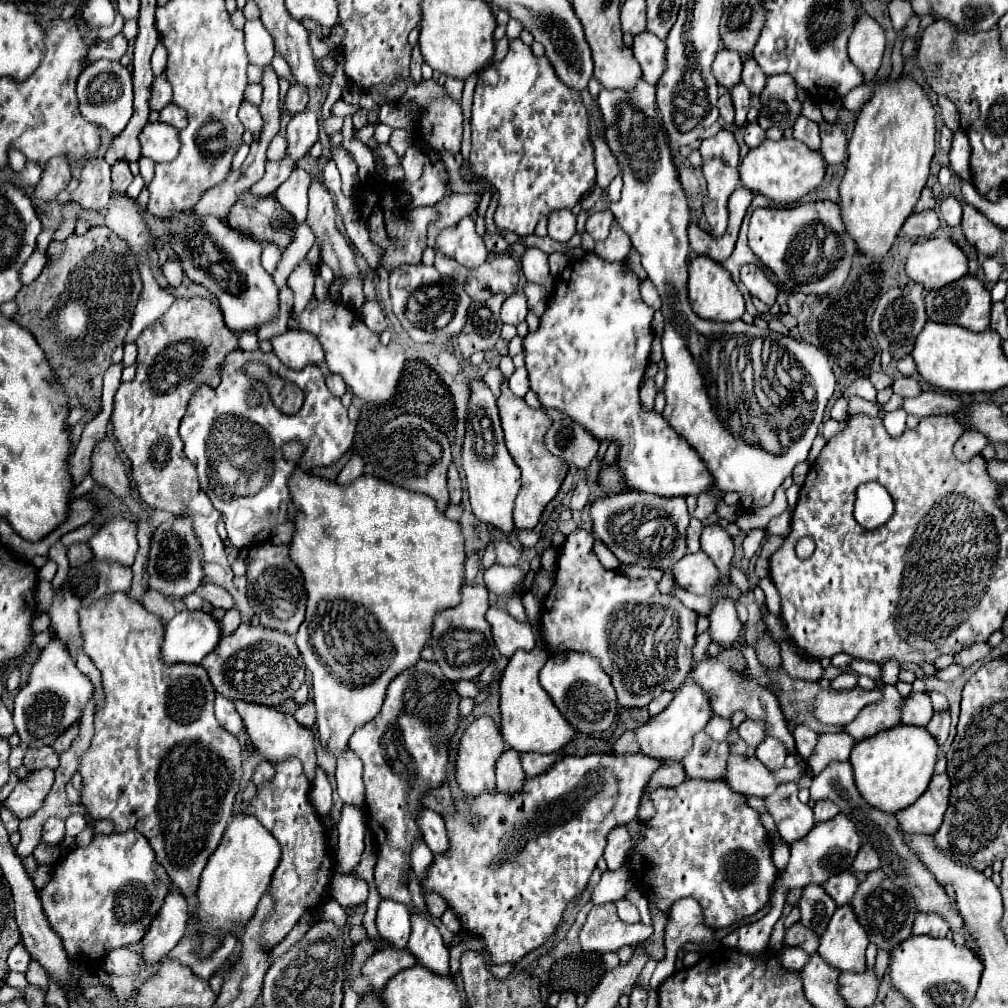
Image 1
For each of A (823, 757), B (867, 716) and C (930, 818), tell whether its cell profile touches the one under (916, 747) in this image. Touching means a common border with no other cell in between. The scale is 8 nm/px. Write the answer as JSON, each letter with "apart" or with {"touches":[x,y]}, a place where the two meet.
{"A":{"touches":[850,751]},"B":{"touches":[879,733]},"C":{"touches":[919,797]}}

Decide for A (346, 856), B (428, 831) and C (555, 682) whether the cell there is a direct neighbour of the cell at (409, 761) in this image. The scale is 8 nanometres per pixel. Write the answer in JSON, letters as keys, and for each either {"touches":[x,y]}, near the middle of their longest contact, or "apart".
{"A":{"touches":[366,821]},"B":{"touches":[416,821]},"C":"apart"}

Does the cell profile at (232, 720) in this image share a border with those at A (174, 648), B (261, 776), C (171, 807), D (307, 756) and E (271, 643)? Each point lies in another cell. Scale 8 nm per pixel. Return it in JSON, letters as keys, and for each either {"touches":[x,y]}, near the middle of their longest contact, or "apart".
{"A":"apart","B":"apart","C":{"touches":[218,720]},"D":{"touches":[239,713]},"E":{"touches":[224,696]}}

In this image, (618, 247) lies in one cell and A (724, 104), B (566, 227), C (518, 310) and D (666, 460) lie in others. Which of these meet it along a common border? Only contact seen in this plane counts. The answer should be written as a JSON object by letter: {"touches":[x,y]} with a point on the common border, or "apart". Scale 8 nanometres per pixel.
{"A":"apart","B":"apart","C":"apart","D":{"touches":[606,259]}}

